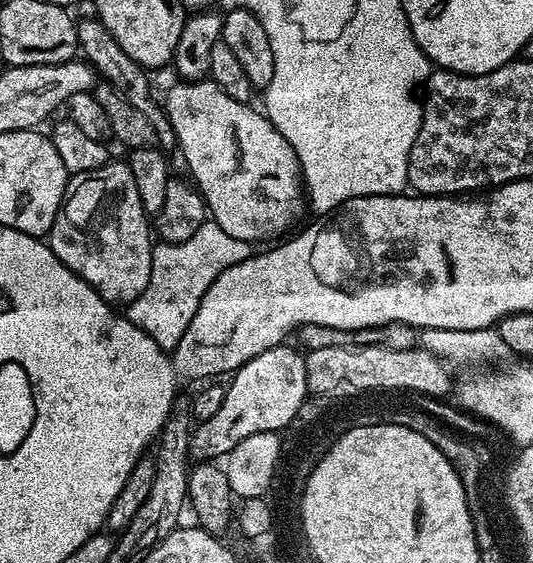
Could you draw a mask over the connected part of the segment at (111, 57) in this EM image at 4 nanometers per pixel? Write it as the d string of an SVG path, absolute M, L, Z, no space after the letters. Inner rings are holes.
M80 18L76 20L76 42L79 55L91 64L93 69L113 88L122 90L122 95L130 102L130 106L142 110L142 114L146 114L146 118L150 118L161 149L175 149L177 147L176 135L167 116L164 115L163 107L157 101L156 104L152 101L152 92L148 89L149 73L141 64L134 62L134 58L130 58L130 54L126 54L126 50L122 50L122 46L118 46L114 34L110 34L110 30L106 30L106 26L101 20L91 19L82 20Z

